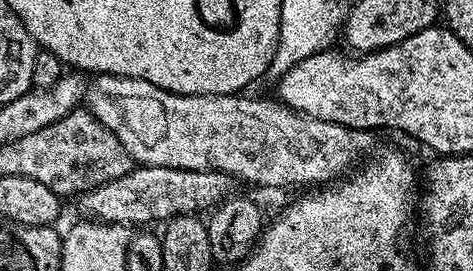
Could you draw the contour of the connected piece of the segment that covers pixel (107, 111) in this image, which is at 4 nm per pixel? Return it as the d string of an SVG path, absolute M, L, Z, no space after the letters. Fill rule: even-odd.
M97 74L88 81L83 104L93 117L111 130L111 134L115 134L115 138L119 138L119 142L123 142L127 154L131 154L138 165L226 172L237 177L238 181L245 183L246 180L261 188L297 188L300 184L325 186L344 177L374 151L372 131L323 122L288 108L276 99L260 100L249 95L184 96L151 86L151 82L143 82L139 78Z

